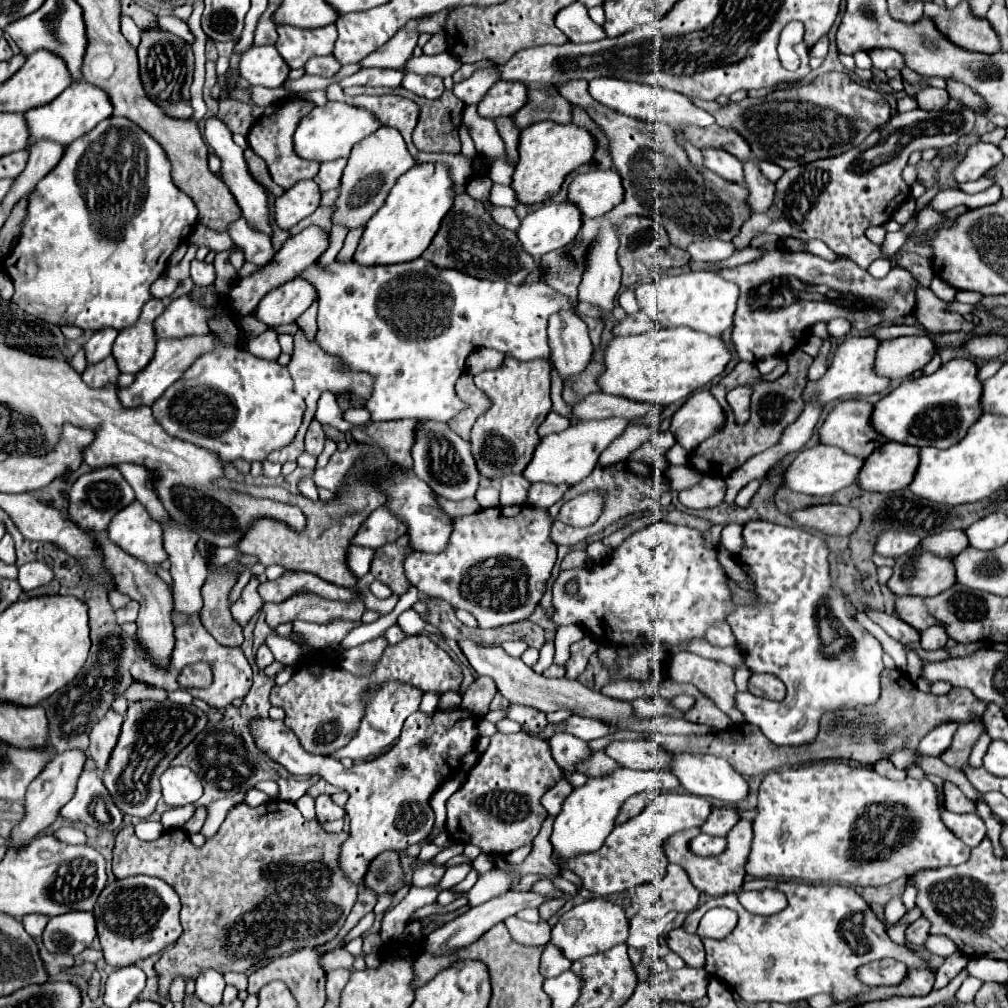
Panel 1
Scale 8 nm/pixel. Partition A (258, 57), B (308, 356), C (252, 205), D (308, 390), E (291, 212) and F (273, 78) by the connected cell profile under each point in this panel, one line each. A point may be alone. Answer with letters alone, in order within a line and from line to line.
A F
B D
C
E

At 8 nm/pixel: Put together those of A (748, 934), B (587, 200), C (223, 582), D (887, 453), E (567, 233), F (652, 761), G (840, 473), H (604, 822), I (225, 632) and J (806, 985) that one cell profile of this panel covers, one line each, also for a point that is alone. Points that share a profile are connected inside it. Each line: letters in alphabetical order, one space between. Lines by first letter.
A J
B
C I
D
E
F
G
H

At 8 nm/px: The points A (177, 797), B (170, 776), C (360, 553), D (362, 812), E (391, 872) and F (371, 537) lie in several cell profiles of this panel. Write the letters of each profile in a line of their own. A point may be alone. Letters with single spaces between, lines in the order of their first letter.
A B
C
D
E
F

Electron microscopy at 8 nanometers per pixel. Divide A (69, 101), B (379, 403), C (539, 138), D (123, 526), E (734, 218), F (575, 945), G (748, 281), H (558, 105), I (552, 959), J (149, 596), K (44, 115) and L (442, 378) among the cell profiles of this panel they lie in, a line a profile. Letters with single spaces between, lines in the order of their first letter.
A K
B L
C
D
E
F
G
H
I
J

